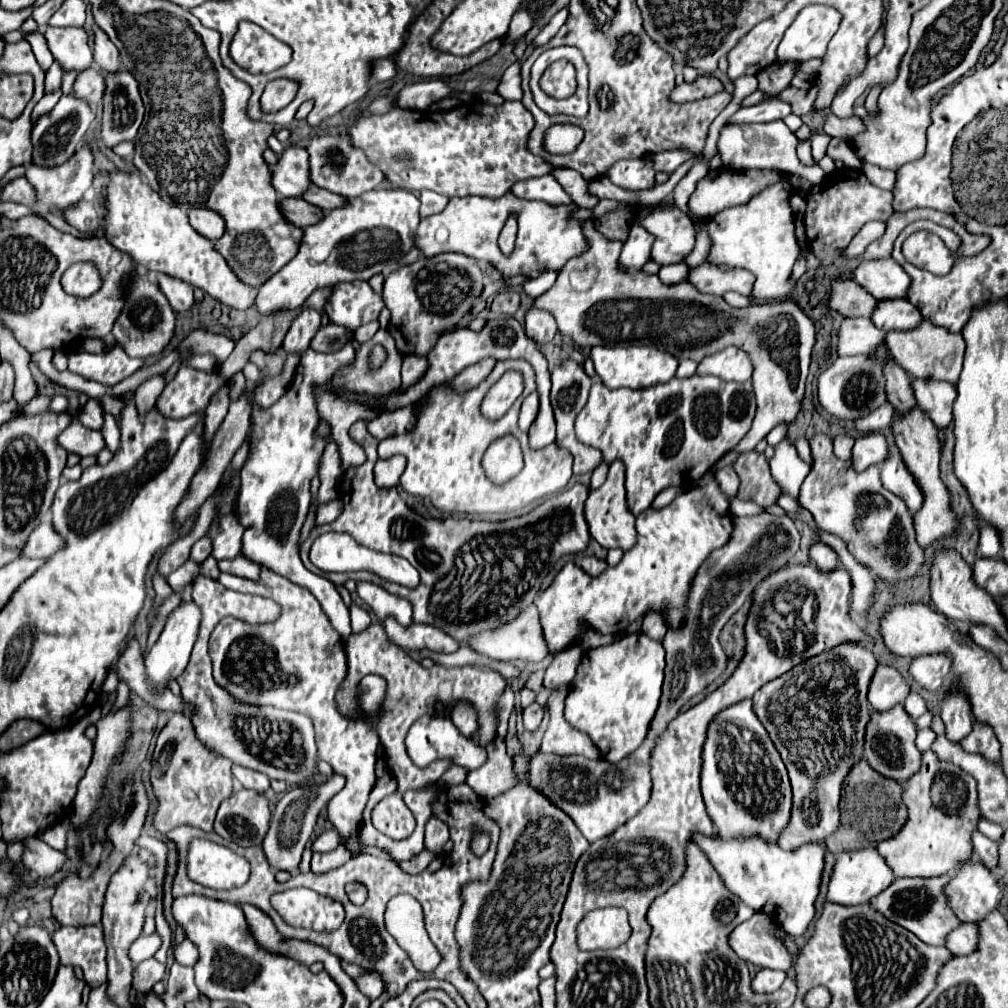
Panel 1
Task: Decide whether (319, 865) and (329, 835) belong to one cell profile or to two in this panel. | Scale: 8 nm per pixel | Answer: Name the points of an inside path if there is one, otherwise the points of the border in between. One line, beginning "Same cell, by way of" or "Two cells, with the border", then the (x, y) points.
Two cells, with the border (314, 853), (331, 852), (340, 845)

